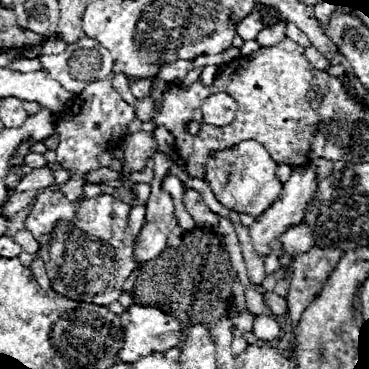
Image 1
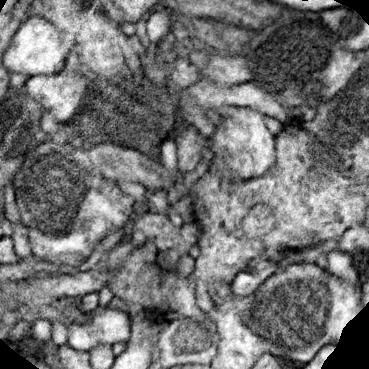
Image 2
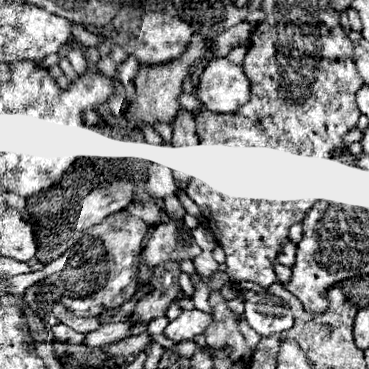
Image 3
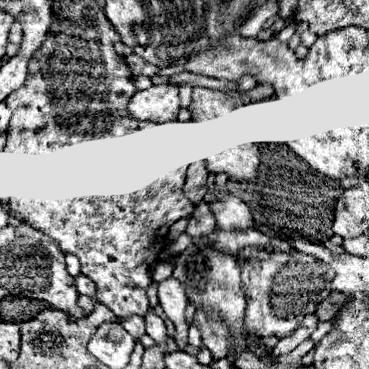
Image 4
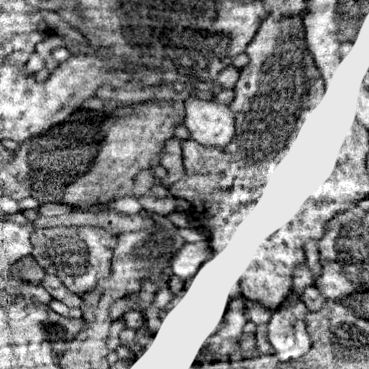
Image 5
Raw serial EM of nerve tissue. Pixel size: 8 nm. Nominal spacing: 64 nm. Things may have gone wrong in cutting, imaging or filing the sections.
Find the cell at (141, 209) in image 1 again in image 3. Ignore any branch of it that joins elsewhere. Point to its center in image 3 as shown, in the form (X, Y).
(151, 215)

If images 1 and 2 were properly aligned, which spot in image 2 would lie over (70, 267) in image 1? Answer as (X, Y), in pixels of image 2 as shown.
(41, 191)

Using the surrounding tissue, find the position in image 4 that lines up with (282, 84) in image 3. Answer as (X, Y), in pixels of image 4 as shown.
(94, 105)

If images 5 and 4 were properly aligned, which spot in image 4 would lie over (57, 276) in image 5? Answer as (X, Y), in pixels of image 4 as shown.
(304, 314)

